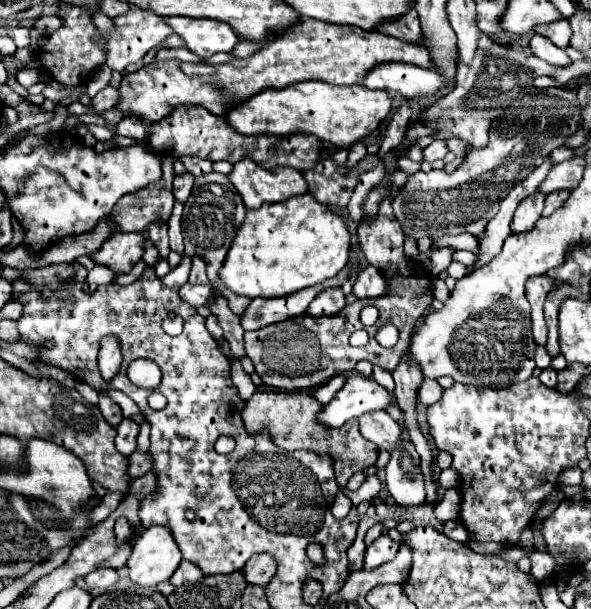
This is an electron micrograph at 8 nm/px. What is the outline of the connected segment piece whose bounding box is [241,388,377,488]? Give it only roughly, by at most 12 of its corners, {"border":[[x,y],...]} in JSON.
{"border":[[257,390],[241,414],[283,450],[335,462],[337,484],[377,462],[357,420],[315,422],[311,392]]}

